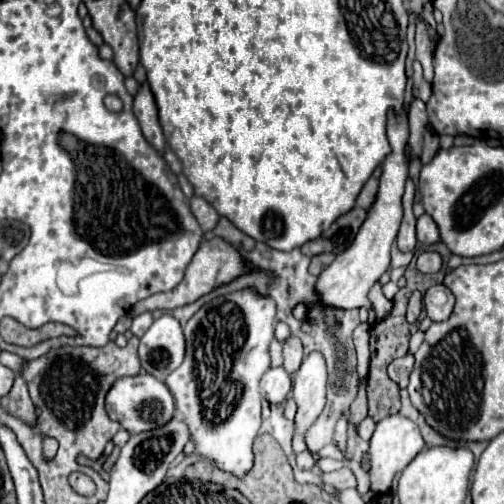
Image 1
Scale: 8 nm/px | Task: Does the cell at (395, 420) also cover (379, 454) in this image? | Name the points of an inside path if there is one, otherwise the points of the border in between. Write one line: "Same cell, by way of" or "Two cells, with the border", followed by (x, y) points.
Same cell, by way of (391, 439)

